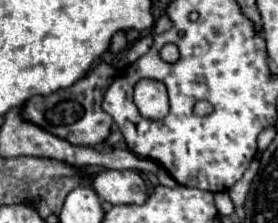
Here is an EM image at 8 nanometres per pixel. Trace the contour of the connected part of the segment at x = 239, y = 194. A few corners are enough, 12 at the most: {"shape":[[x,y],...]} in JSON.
{"shape":[[258,152],[246,174],[228,190],[236,206],[244,204],[250,182],[258,172]]}

